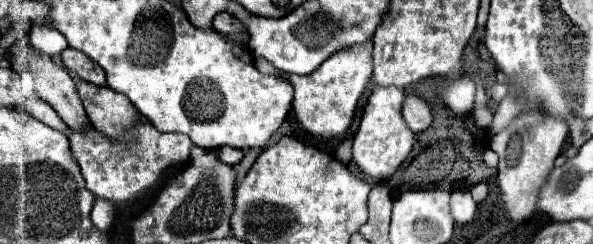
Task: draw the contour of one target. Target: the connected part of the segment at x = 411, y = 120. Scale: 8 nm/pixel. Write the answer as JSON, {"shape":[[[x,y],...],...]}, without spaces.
{"shape":[[[413,94],[407,96],[403,102],[403,118],[413,132],[423,132],[433,122],[433,114],[431,108],[427,108],[427,102]]]}

